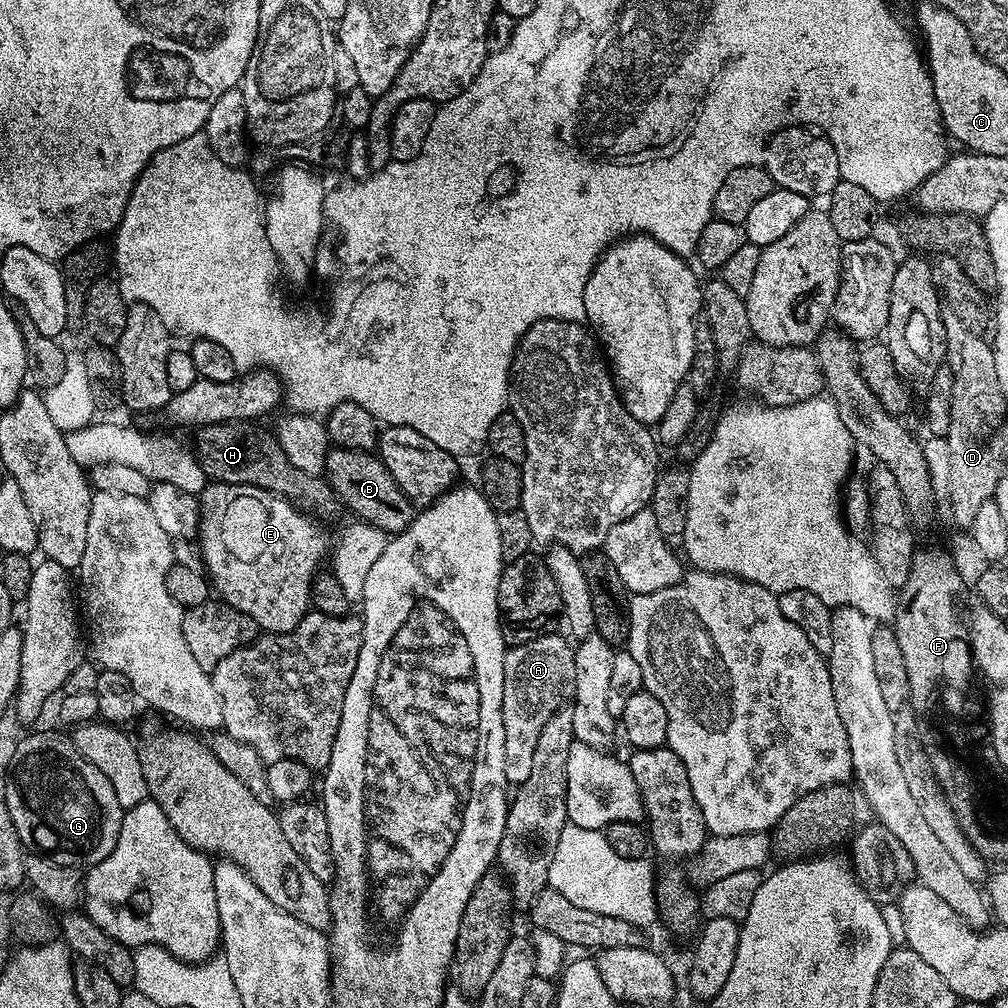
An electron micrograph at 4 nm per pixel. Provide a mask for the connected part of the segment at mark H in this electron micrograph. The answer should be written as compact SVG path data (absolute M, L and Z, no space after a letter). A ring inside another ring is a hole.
M252 422L205 424L195 429L194 455L209 481L221 484L245 484L258 486L275 496L282 496L301 512L313 517L336 516L342 512L340 499L323 476L311 476L306 470L298 470L286 458L275 435L256 432Z

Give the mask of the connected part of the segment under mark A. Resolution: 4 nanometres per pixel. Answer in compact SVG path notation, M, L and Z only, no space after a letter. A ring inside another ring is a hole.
M539 636L525 644L511 645L504 653L502 726L506 734L506 778L509 785L519 786L530 778L538 734L542 734L542 726L550 722L553 714L565 707L572 691L572 681L576 678L576 653L573 645L561 636Z

